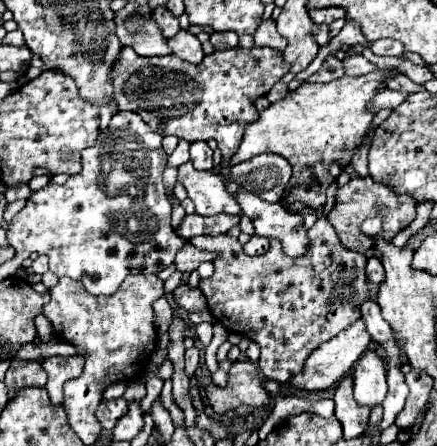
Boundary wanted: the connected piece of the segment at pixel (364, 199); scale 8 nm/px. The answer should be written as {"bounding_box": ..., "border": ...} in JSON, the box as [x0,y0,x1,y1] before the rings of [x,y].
{"bounding_box":[328,174,416,254],"border":[[[352,174],[350,180],[338,188],[336,194],[336,206],[332,208],[332,212],[328,214],[328,222],[334,226],[340,242],[350,248],[350,250],[358,250],[362,254],[366,254],[372,246],[374,246],[374,238],[364,234],[360,230],[362,222],[366,218],[372,218],[376,214],[382,216],[382,230],[378,234],[378,238],[384,240],[392,240],[402,228],[406,228],[414,218],[416,218],[416,202],[414,198],[410,198],[408,194],[396,194],[394,190],[390,190],[390,186],[386,182],[376,182],[370,176],[358,176]]]}

